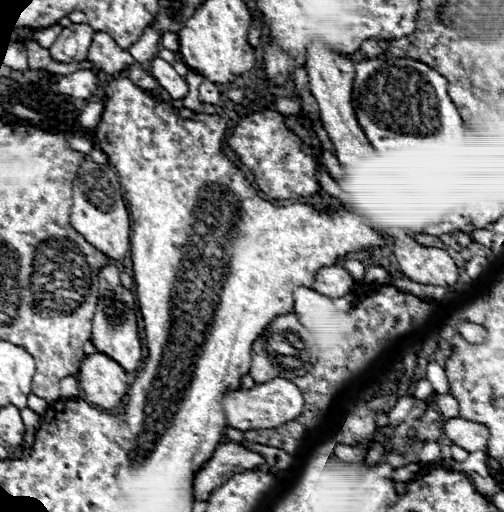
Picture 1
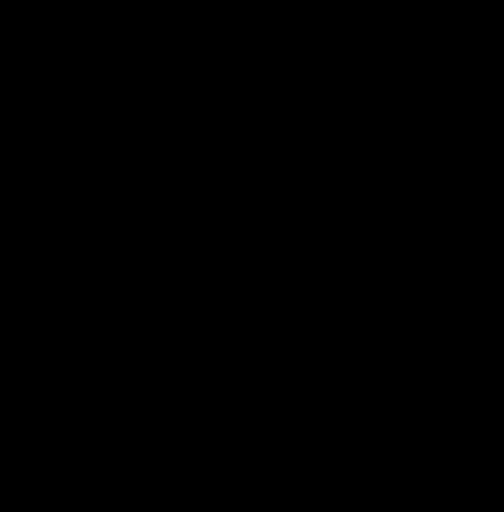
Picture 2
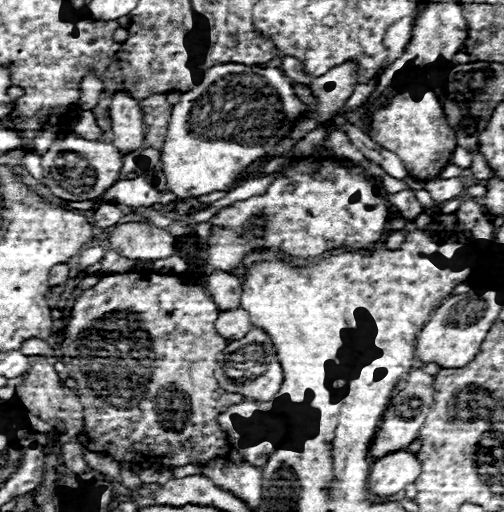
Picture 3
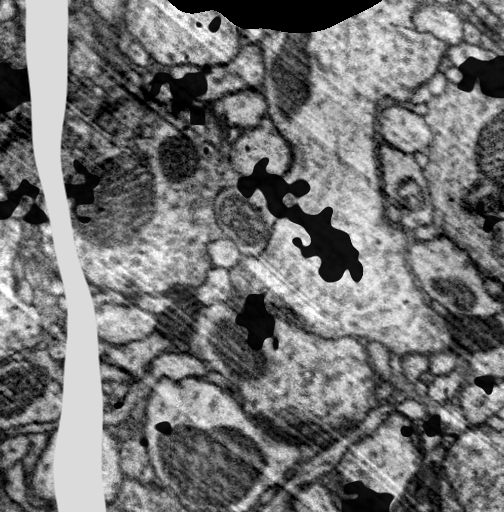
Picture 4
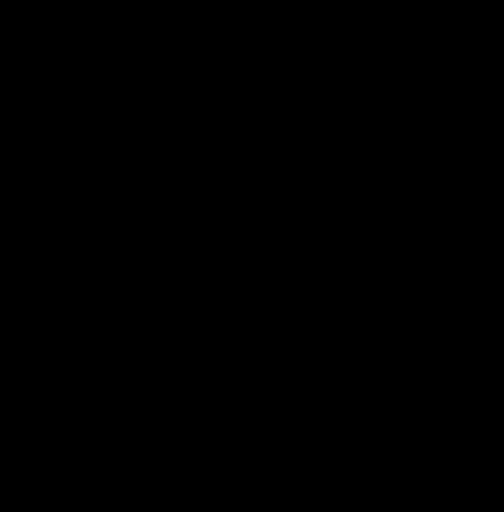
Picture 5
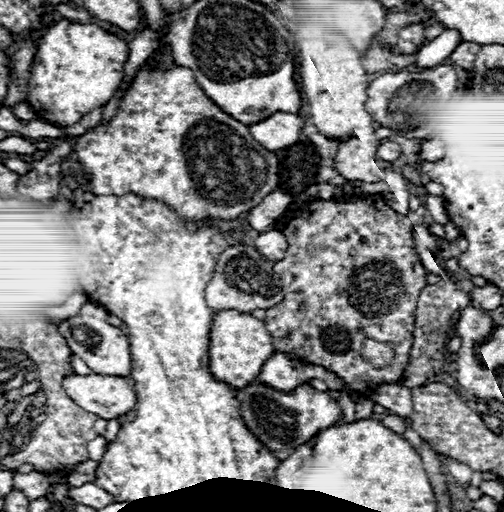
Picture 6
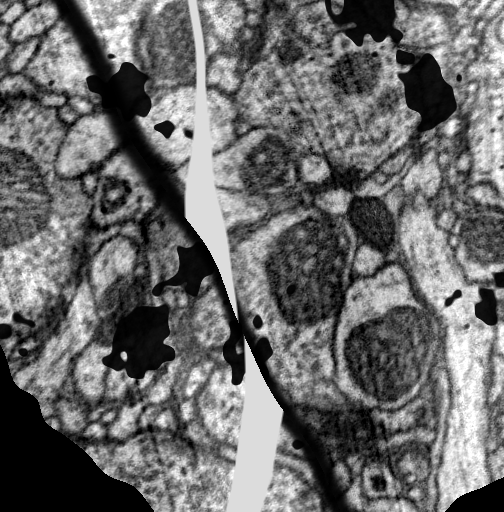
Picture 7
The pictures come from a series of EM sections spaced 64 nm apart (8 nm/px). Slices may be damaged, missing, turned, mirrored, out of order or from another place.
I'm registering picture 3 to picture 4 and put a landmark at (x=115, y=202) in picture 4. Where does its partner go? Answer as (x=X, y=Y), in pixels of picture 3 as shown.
(x=120, y=363)

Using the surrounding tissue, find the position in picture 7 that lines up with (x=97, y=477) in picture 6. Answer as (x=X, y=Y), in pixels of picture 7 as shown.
(x=29, y=73)

